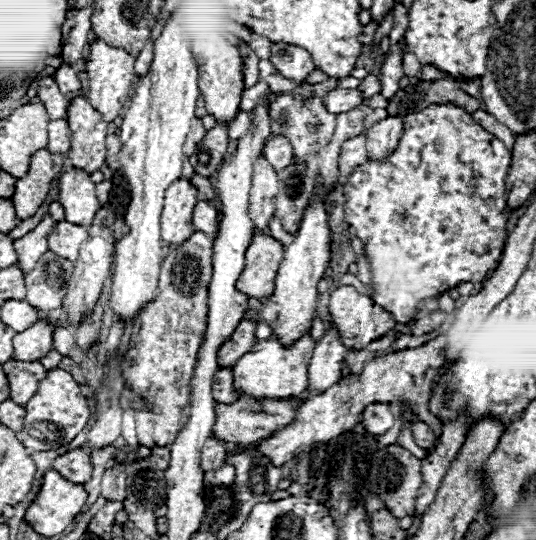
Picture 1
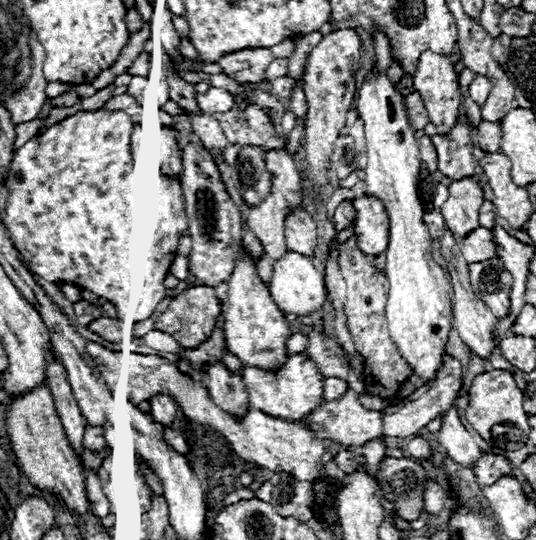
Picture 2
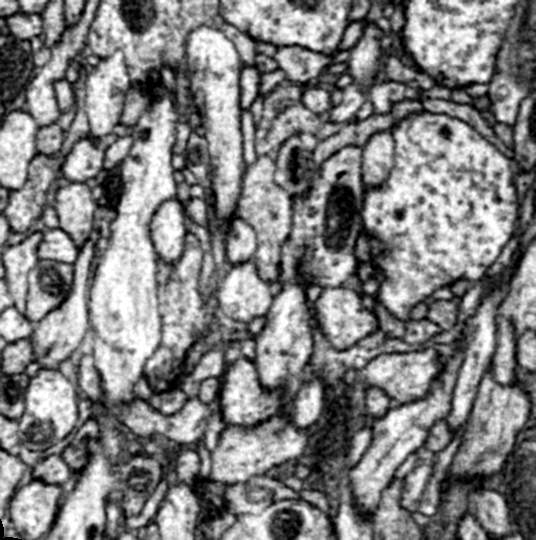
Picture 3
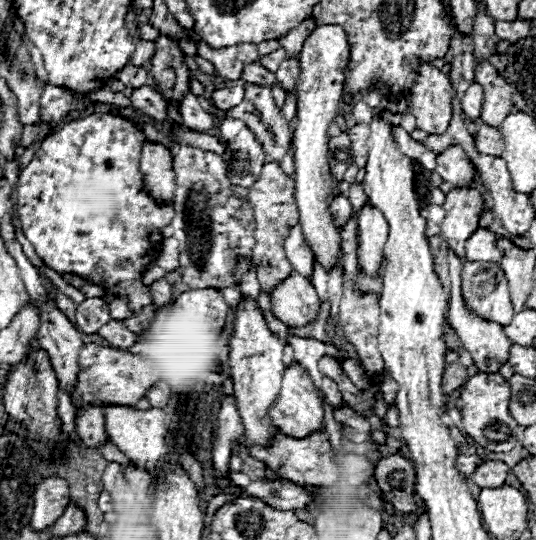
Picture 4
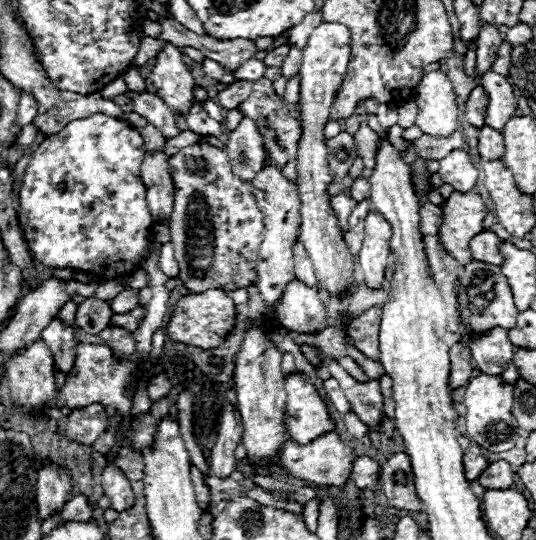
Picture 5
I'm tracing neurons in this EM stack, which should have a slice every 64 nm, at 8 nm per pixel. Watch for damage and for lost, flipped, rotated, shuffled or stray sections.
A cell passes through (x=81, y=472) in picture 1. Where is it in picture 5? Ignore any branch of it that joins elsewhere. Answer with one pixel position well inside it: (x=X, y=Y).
(x=499, y=475)

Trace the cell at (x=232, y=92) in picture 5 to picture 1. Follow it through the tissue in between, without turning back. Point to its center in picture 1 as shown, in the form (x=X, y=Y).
(x=340, y=101)

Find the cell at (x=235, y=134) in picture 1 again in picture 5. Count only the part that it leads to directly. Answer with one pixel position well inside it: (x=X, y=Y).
(x=291, y=68)

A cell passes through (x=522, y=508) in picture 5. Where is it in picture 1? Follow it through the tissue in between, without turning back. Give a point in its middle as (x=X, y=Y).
(x=58, y=502)

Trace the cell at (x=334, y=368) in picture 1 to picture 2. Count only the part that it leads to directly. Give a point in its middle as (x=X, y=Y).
(x=226, y=388)

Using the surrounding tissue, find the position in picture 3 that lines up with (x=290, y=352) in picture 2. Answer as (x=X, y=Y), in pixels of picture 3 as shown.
(x=256, y=352)

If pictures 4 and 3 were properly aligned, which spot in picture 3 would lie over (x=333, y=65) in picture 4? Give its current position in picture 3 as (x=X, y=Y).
(x=202, y=65)

